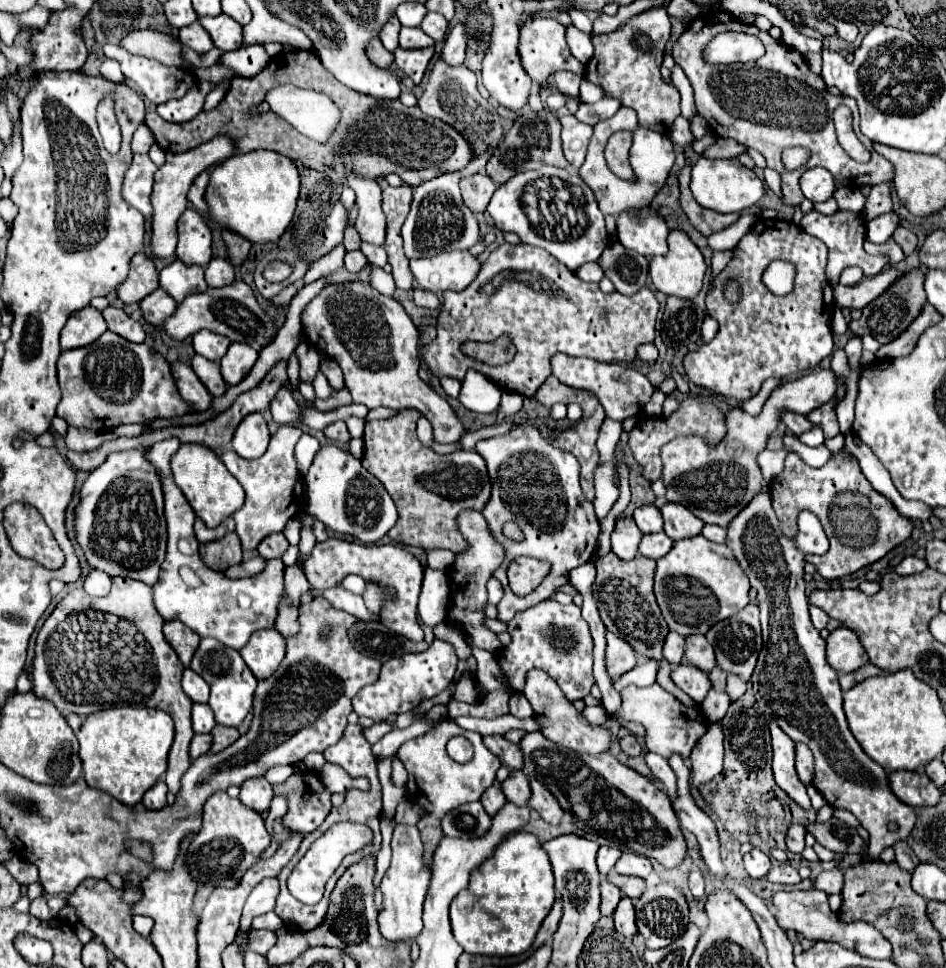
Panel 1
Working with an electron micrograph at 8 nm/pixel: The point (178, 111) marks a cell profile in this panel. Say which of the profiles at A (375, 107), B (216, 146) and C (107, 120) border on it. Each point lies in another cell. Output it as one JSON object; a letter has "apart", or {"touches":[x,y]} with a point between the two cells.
{"A":{"touches":[173,121]},"B":"apart","C":"apart"}

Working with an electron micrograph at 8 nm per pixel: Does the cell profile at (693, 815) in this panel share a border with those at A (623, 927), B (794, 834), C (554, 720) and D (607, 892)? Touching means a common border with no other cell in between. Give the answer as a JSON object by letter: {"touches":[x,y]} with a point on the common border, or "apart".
{"A":"apart","B":"apart","C":"apart","D":"apart"}

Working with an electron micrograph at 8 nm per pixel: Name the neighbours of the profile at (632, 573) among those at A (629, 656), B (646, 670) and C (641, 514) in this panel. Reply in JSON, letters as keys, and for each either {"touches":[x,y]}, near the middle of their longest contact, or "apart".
{"A":{"touches":[625,640]},"B":{"touches":[650,657]},"C":"apart"}

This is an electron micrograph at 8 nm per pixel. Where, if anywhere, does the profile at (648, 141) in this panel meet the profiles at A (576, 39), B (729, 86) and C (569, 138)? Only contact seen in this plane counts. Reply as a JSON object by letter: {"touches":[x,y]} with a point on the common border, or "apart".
{"A":"apart","B":"apart","C":{"touches":[587,149]}}

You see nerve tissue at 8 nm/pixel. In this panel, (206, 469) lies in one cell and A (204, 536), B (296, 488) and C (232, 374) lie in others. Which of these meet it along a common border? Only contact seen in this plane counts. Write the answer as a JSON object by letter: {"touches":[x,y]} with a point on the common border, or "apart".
{"A":{"touches":[209,526]},"B":{"touches":[238,482]},"C":"apart"}

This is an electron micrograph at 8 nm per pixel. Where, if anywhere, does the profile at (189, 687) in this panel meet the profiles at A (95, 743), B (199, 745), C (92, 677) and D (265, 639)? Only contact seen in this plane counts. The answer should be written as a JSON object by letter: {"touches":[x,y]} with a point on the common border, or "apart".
{"A":"apart","B":"apart","C":{"touches":[183,690]},"D":"apart"}

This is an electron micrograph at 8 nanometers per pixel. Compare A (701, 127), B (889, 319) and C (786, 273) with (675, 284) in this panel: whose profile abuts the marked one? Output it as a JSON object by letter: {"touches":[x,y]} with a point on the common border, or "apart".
{"A":"apart","B":"apart","C":"apart"}

